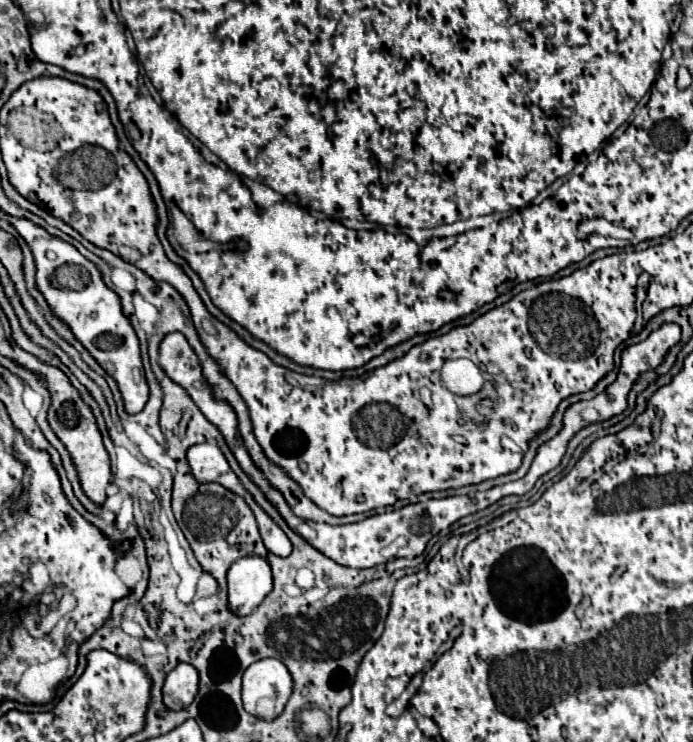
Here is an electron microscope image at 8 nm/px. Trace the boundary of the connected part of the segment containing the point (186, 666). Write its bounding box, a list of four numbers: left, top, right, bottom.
[164,663,198,709]

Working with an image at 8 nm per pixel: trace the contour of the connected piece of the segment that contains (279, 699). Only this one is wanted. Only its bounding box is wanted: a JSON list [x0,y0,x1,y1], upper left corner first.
[242,657,294,719]

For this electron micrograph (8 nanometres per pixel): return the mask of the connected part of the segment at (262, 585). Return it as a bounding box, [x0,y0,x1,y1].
[228,555,272,615]

